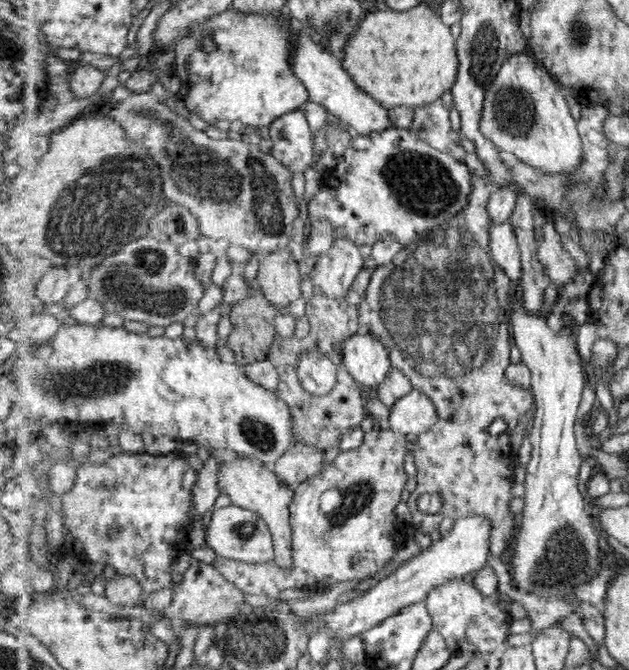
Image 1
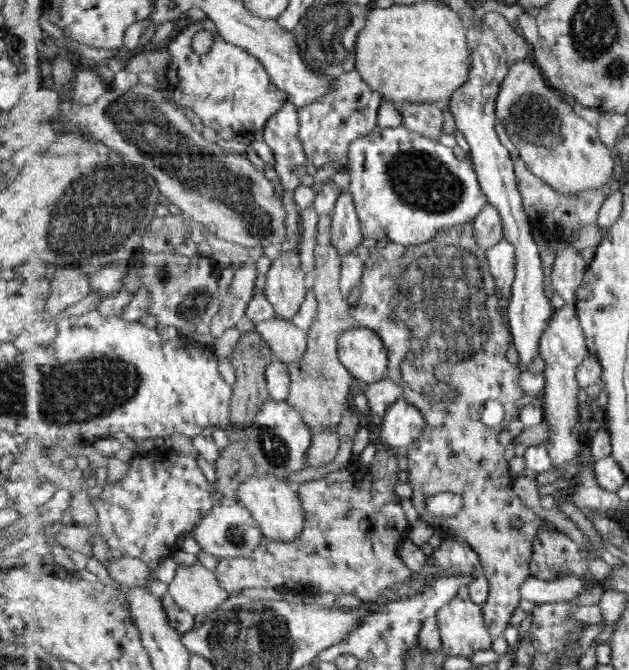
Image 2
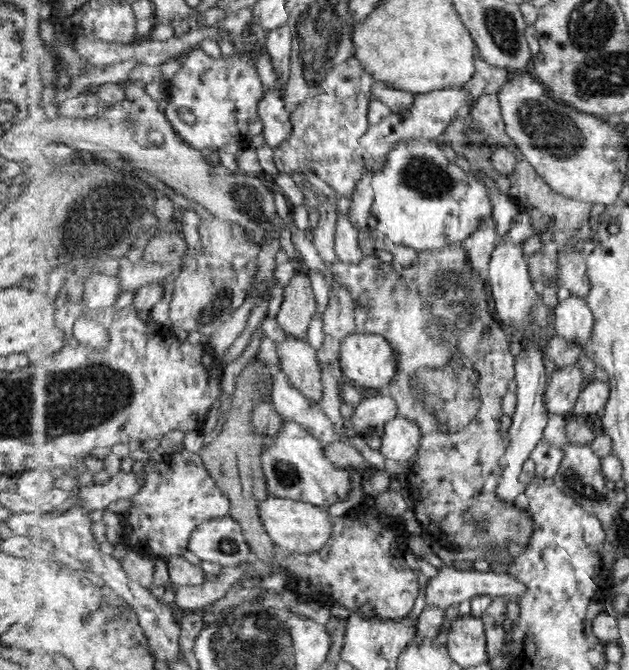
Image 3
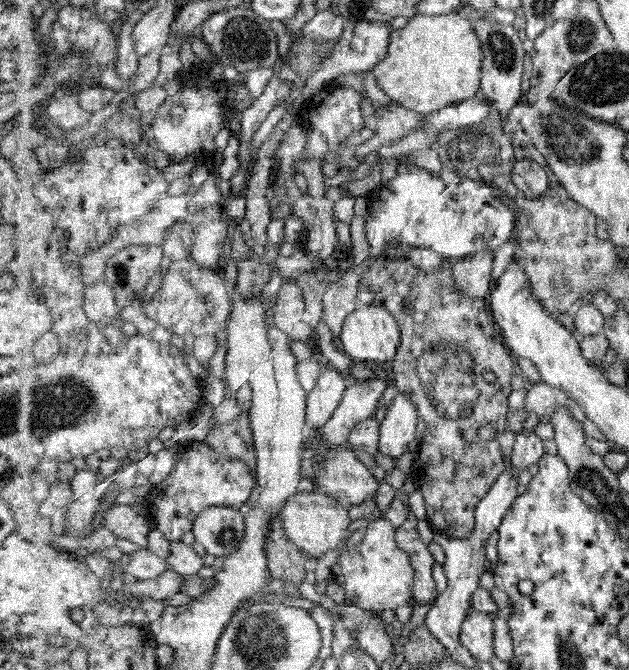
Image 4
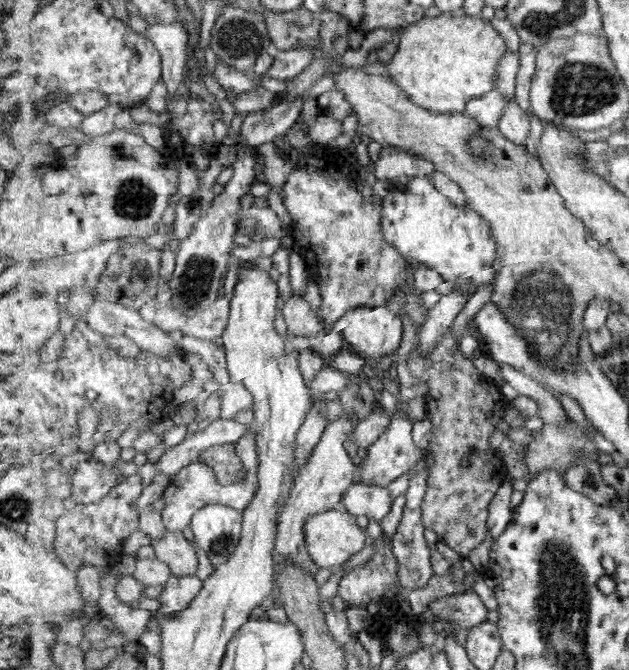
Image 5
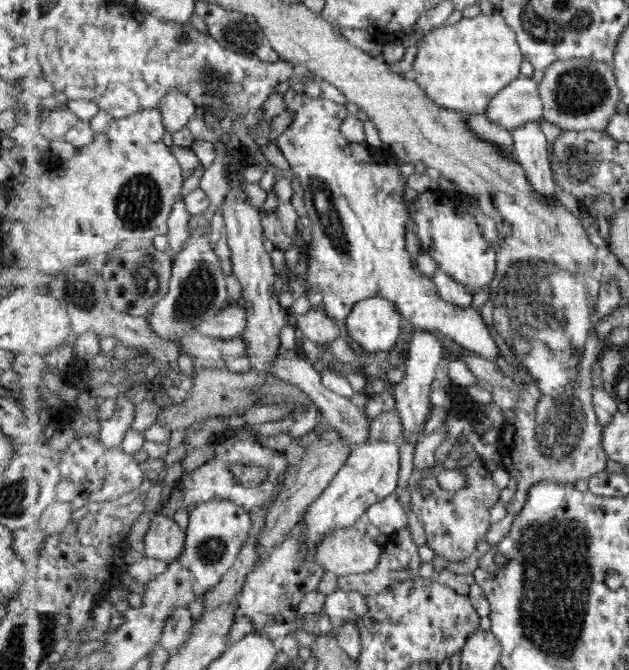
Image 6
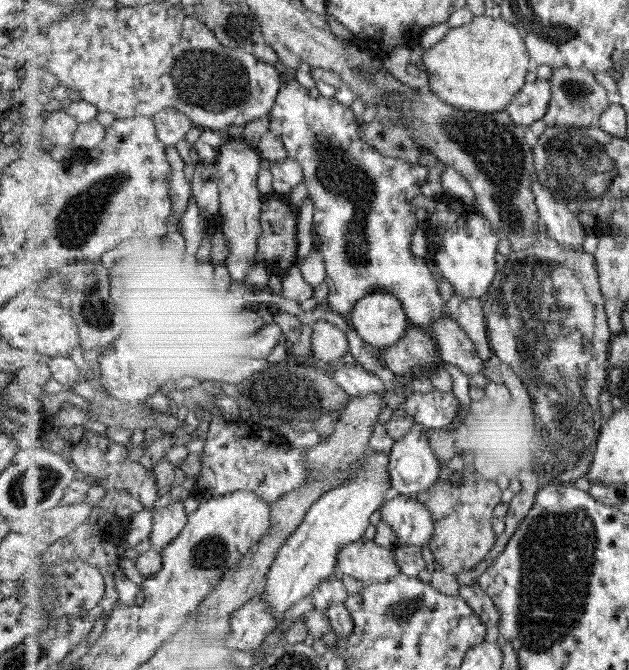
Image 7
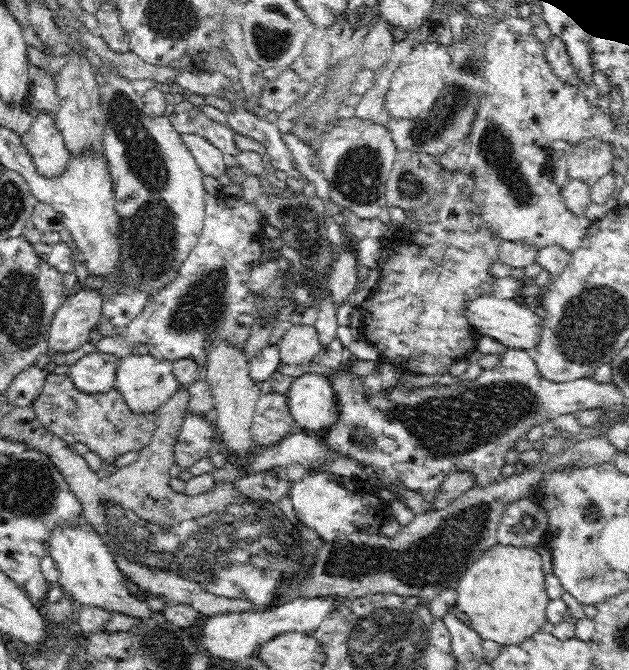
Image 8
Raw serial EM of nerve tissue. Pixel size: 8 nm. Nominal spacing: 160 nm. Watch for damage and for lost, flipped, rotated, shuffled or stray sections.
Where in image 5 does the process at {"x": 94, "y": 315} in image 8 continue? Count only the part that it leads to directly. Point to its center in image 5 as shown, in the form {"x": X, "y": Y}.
{"x": 333, "y": 538}

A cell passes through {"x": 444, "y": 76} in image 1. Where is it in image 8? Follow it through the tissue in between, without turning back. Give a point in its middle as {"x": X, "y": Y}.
{"x": 503, "y": 596}

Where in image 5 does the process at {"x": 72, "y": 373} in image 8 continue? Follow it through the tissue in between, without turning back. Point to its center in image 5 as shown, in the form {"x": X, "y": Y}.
{"x": 374, "y": 503}

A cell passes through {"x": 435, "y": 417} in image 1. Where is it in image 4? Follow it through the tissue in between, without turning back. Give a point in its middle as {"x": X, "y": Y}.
{"x": 399, "y": 429}

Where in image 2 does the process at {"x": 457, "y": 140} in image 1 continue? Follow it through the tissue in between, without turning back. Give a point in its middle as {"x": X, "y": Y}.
{"x": 427, "y": 120}

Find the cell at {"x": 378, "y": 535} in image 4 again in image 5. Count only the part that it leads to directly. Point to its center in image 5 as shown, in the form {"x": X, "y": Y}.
{"x": 366, "y": 585}

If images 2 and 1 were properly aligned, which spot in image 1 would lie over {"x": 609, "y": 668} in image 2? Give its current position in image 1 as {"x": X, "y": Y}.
{"x": 613, "y": 663}

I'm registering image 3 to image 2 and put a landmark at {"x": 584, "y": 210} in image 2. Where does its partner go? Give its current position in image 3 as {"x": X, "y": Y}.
{"x": 583, "y": 199}

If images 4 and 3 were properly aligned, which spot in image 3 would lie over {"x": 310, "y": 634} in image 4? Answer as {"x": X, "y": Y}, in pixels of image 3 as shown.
{"x": 307, "y": 648}

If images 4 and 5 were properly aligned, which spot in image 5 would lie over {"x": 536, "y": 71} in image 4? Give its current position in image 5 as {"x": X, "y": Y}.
{"x": 538, "y": 67}

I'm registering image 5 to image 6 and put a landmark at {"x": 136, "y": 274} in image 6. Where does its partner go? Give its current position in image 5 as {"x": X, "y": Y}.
{"x": 130, "y": 276}

